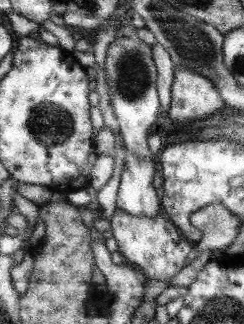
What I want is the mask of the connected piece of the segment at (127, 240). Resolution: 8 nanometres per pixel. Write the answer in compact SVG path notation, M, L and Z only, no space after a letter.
M116 209L108 221L109 231L116 240L122 260L137 271L141 271L146 280L167 282L186 266L185 256L191 251L193 243L185 239L176 224L163 215L141 217Z

